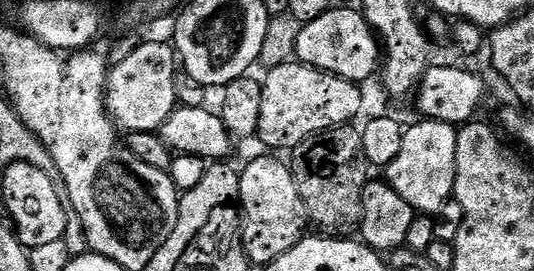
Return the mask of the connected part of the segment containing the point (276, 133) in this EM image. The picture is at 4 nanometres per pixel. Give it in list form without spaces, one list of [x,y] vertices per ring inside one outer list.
[[[290,61],[280,64],[279,66],[268,70],[264,76],[266,77],[263,77],[262,80],[261,111],[259,113],[259,123],[256,136],[258,141],[260,140],[265,146],[271,148],[268,150],[277,151],[273,149],[286,149],[286,151],[292,151],[297,148],[299,143],[305,142],[307,138],[313,137],[317,133],[322,133],[324,130],[333,129],[340,125],[339,122],[337,122],[337,81],[340,78],[339,76],[320,71],[299,61]]]

